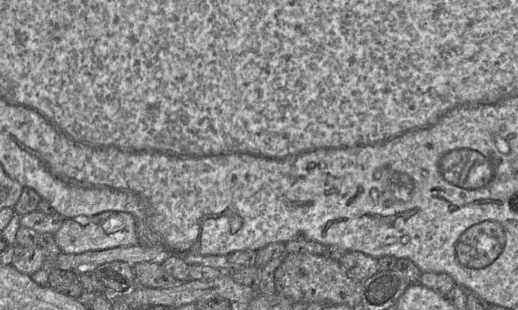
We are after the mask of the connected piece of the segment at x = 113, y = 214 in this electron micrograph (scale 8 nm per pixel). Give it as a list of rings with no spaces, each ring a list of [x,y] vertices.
[[[105,211],[91,217],[67,218],[54,234],[54,237],[59,249],[65,254],[77,254],[138,244],[135,218],[130,213],[122,211]]]

